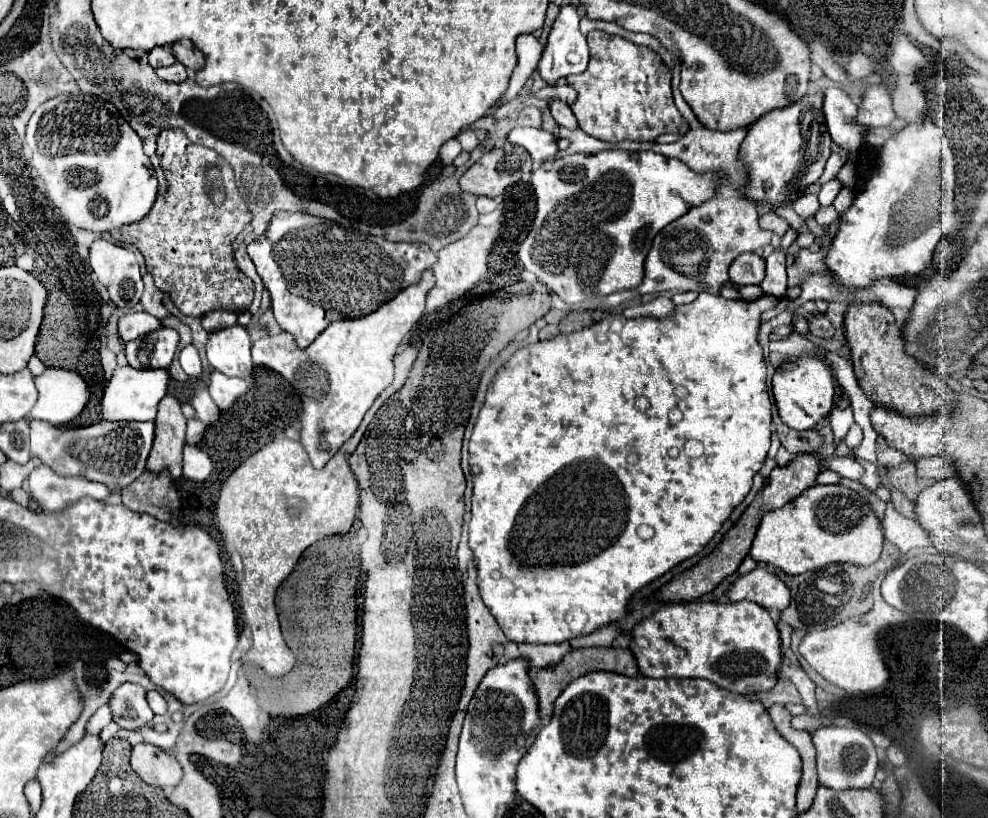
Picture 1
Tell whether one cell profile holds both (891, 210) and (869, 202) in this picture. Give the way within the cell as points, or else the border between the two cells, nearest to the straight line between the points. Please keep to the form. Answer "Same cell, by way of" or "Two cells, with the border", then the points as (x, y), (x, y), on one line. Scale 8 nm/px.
Same cell, by way of (880, 208)

